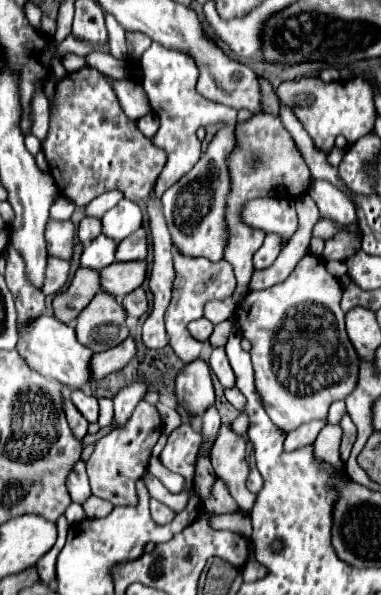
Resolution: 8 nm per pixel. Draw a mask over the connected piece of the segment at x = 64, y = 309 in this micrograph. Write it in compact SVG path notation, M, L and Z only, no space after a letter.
M78 268L70 286L54 296L54 302L52 302L54 316L64 324L74 322L76 316L90 304L90 300L98 292L100 292L98 272L90 268Z

